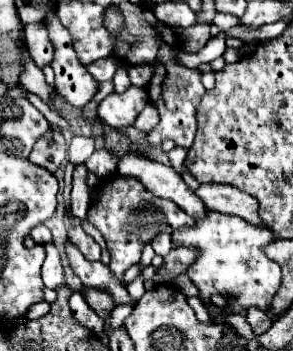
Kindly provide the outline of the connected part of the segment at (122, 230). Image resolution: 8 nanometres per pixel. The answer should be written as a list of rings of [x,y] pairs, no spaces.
[[[113,173],[111,177],[107,177],[95,187],[95,195],[87,211],[87,219],[105,237],[107,251],[111,255],[109,267],[117,275],[117,279],[123,279],[123,273],[141,259],[143,245],[153,241],[157,231],[171,235],[179,227],[193,227],[195,223],[195,219],[185,215],[185,211],[181,211],[181,207],[177,207],[173,201],[161,199],[151,191],[145,191],[145,187],[137,179],[123,177],[119,173]]]

